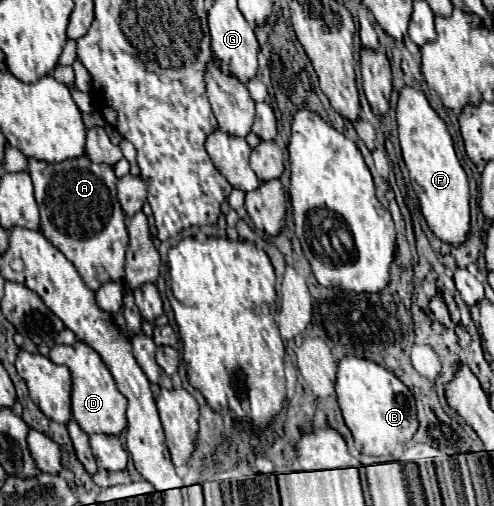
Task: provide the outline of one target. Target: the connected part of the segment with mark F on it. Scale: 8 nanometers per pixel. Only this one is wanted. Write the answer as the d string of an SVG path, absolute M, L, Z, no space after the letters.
M408 85L400 91L396 117L398 117L398 137L402 147L402 159L412 177L412 187L418 199L422 199L420 209L422 209L422 215L426 217L428 227L434 231L436 237L440 237L446 243L458 245L460 241L466 241L466 235L470 231L468 177L456 157L454 143L444 121L430 107L424 93Z

